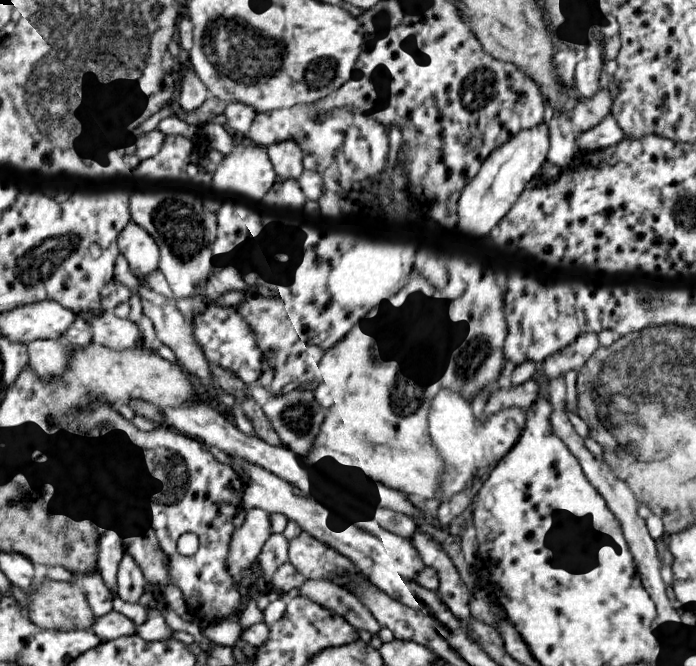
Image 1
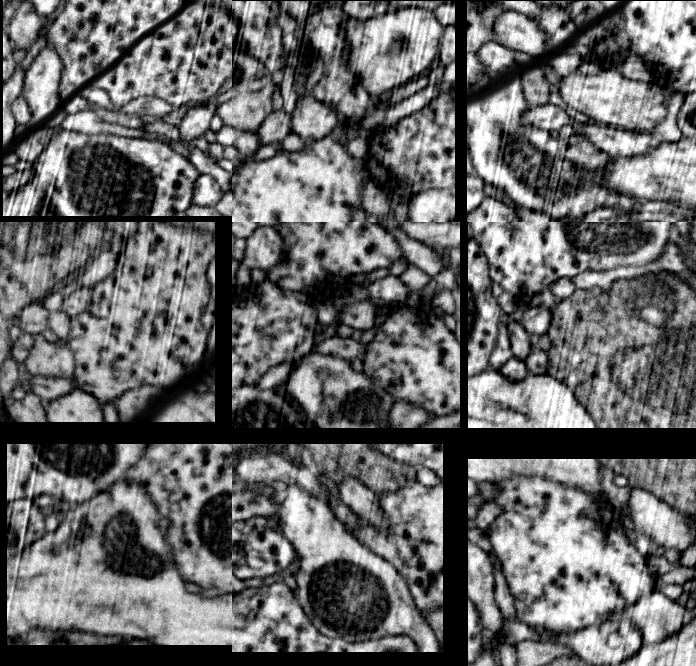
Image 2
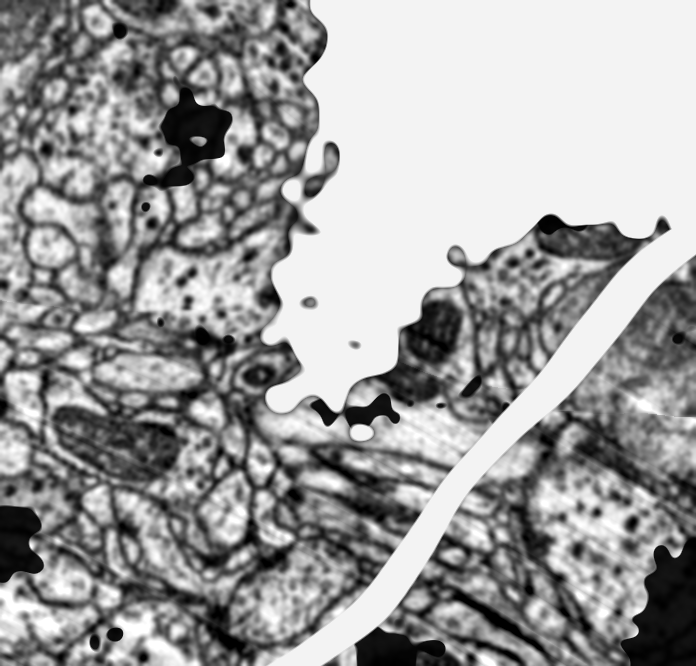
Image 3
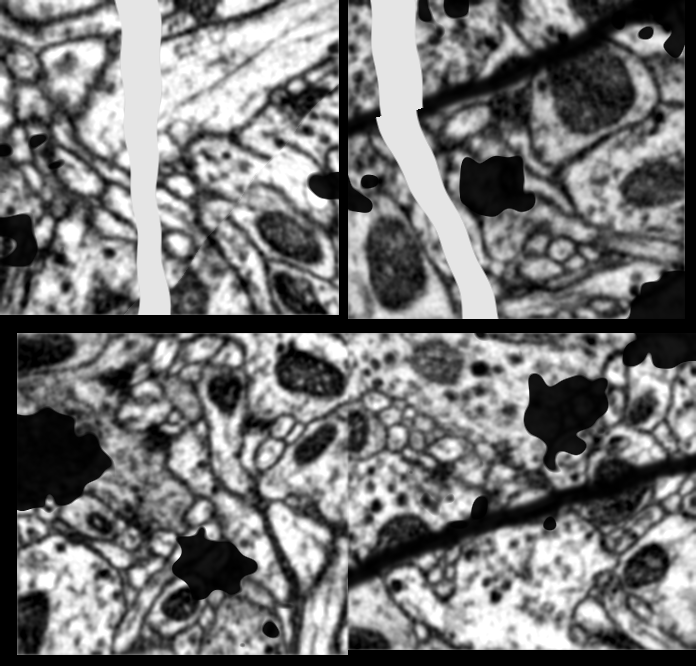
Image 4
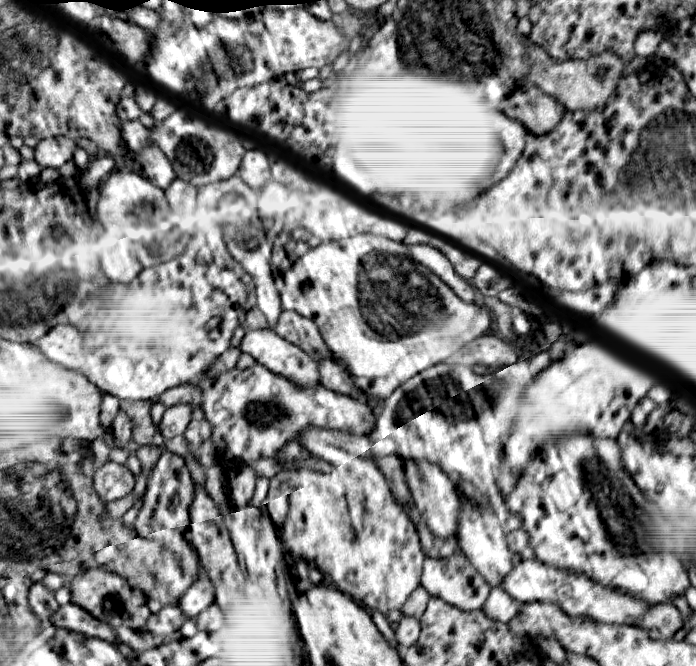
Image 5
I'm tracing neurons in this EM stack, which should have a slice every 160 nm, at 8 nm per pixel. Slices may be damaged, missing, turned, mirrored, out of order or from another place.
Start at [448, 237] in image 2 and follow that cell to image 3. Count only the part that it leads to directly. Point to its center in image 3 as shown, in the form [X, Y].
[378, 466]

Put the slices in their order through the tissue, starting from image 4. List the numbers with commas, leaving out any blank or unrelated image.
4, 5, 1, 3, 2

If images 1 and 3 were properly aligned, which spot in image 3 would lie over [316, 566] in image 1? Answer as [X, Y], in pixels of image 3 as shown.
[308, 511]

